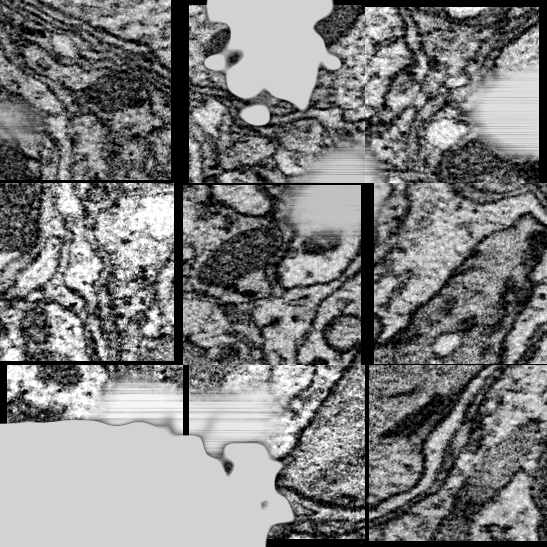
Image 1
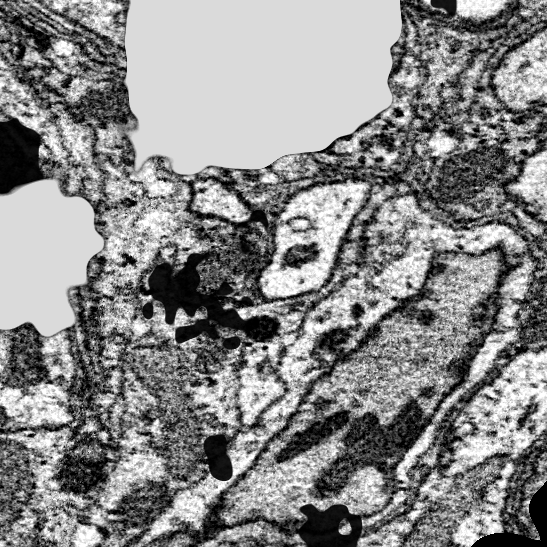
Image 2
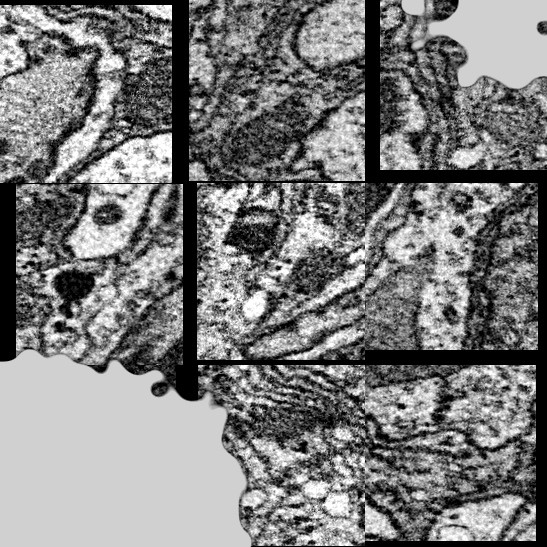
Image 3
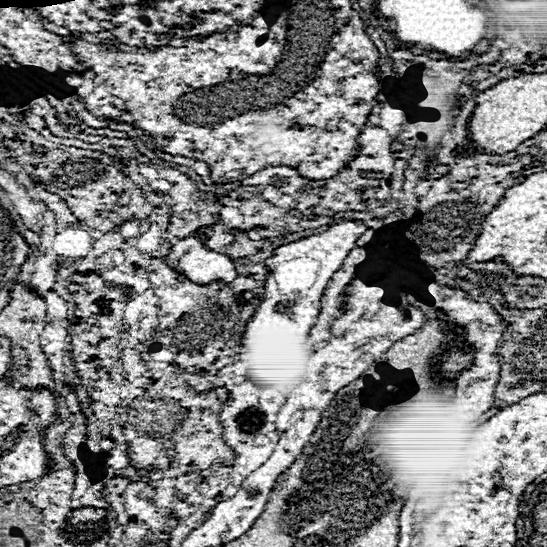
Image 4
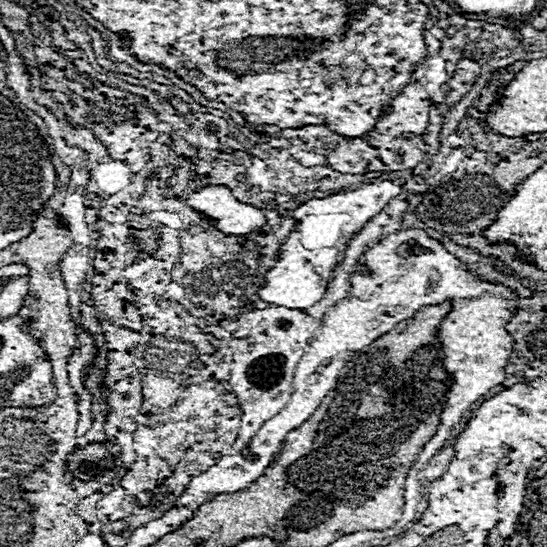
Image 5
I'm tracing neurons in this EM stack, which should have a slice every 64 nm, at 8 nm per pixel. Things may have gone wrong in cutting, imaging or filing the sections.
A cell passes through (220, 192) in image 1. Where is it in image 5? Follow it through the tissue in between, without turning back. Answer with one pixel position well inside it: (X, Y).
(218, 204)

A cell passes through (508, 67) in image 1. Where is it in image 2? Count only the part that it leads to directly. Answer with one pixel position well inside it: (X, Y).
(539, 73)

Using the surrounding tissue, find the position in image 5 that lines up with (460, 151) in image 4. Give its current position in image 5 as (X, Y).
(505, 121)

